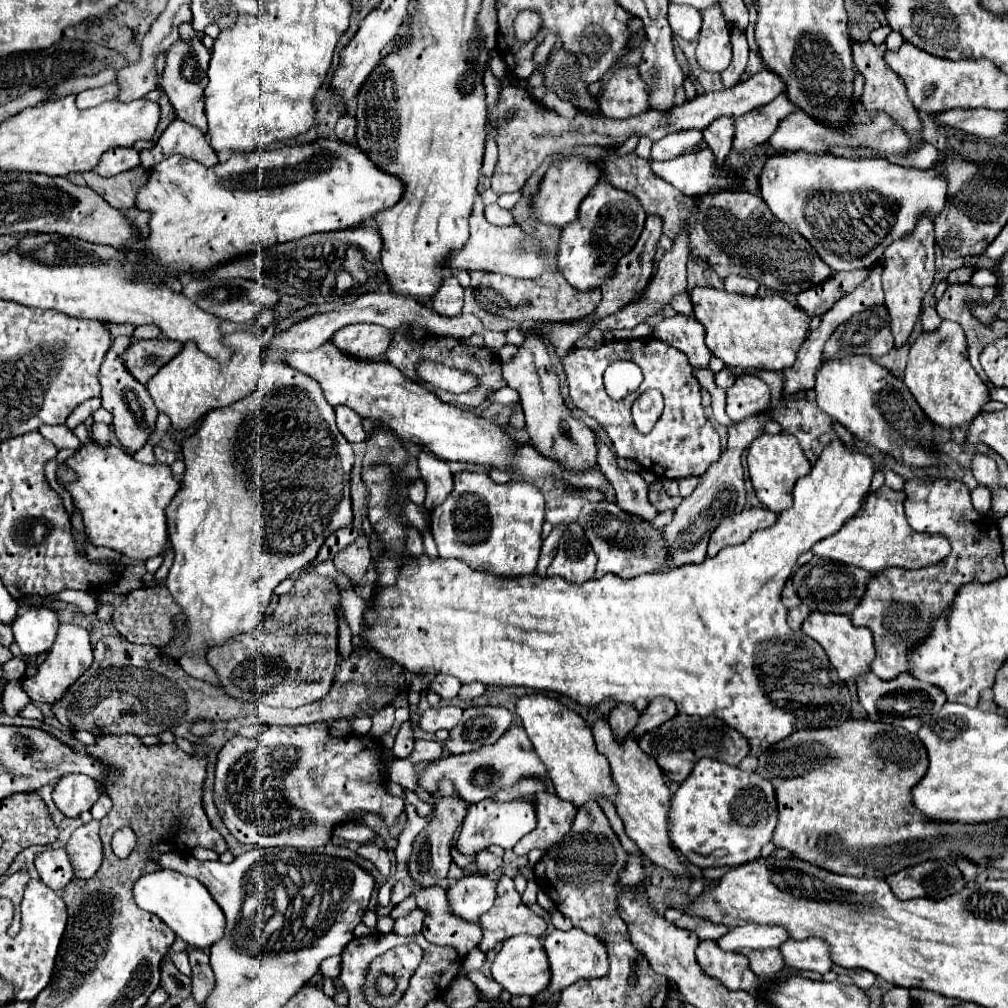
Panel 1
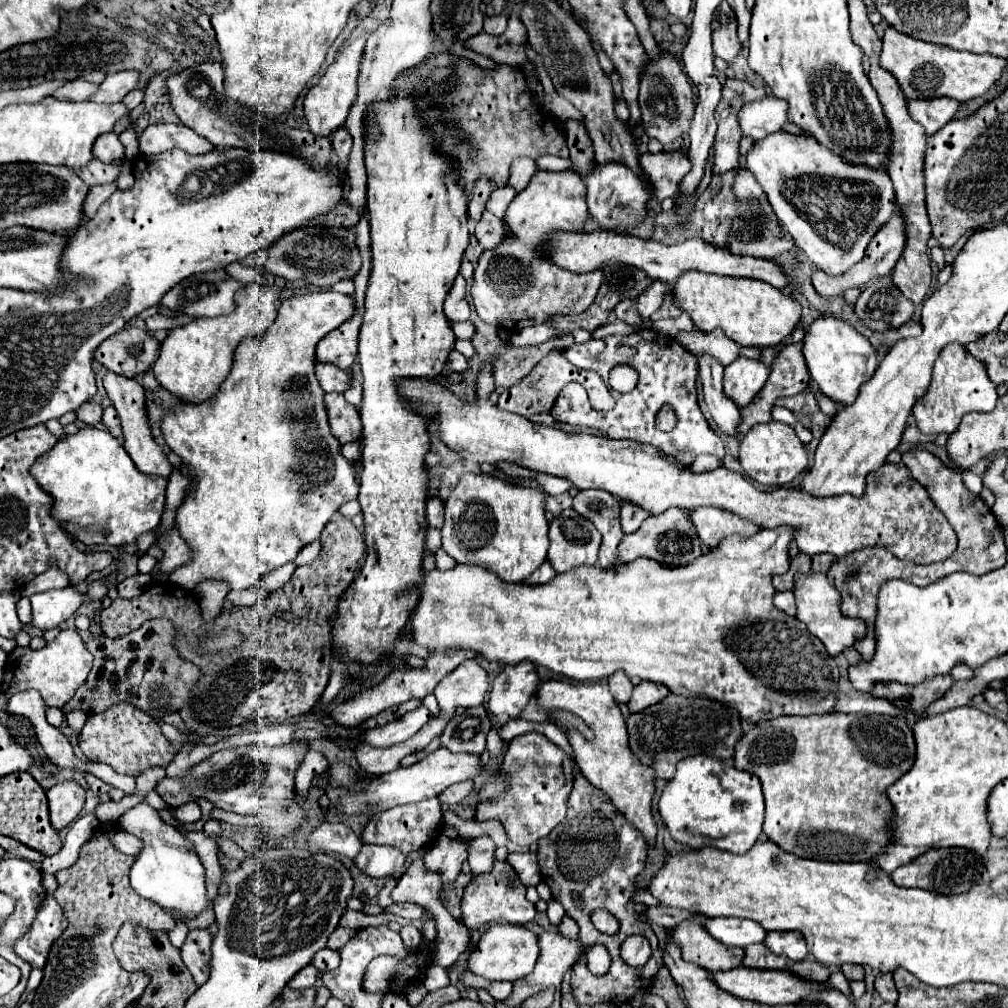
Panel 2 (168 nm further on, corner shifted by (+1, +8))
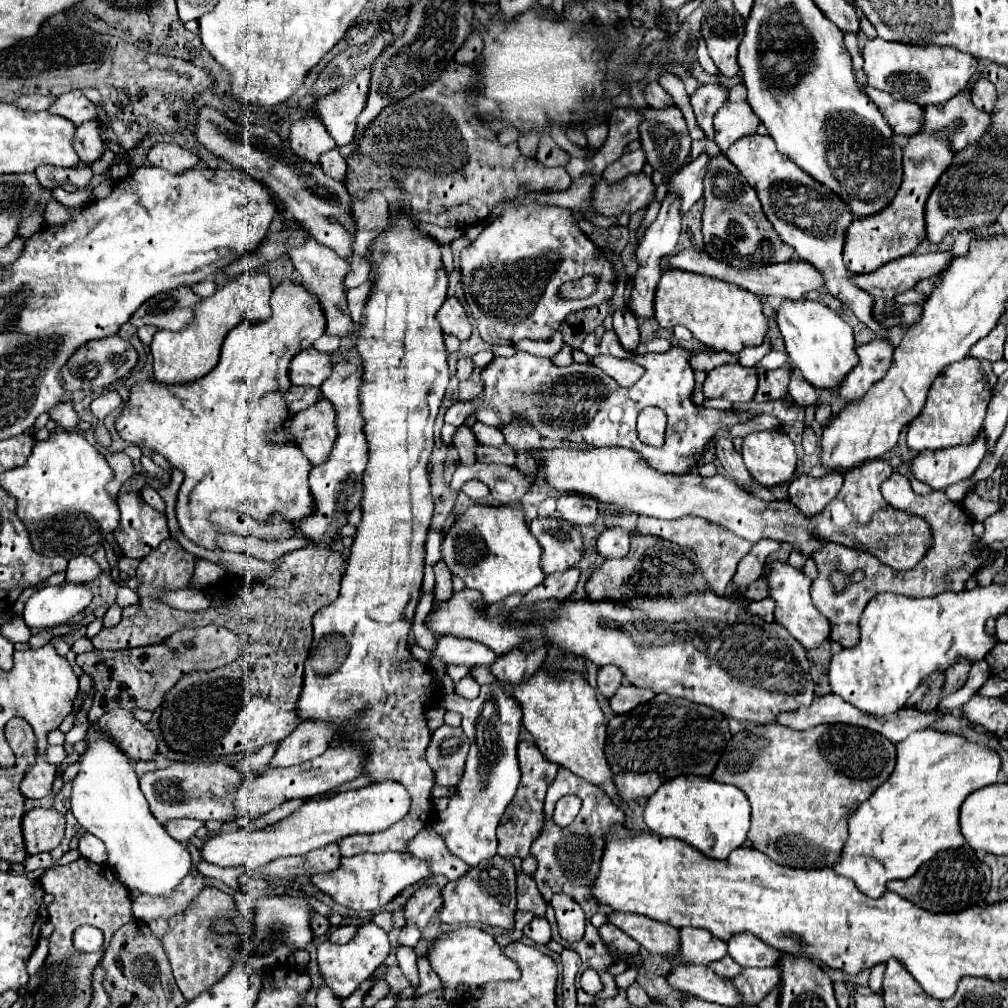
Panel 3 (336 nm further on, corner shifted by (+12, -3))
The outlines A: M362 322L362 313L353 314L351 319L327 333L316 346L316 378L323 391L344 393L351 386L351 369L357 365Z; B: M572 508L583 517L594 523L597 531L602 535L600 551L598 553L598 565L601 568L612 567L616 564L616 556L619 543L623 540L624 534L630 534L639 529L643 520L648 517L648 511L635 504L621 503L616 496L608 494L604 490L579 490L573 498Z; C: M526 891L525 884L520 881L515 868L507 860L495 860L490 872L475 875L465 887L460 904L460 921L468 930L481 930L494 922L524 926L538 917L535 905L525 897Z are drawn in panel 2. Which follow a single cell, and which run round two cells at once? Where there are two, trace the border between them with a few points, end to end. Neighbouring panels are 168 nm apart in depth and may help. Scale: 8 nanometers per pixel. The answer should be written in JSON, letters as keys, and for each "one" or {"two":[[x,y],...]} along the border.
{"A":{"two":[[317,365],[319,363],[331,362],[340,368],[350,369]]},"B":{"two":[[621,503],[619,506],[619,524],[623,534]]},"C":"one"}

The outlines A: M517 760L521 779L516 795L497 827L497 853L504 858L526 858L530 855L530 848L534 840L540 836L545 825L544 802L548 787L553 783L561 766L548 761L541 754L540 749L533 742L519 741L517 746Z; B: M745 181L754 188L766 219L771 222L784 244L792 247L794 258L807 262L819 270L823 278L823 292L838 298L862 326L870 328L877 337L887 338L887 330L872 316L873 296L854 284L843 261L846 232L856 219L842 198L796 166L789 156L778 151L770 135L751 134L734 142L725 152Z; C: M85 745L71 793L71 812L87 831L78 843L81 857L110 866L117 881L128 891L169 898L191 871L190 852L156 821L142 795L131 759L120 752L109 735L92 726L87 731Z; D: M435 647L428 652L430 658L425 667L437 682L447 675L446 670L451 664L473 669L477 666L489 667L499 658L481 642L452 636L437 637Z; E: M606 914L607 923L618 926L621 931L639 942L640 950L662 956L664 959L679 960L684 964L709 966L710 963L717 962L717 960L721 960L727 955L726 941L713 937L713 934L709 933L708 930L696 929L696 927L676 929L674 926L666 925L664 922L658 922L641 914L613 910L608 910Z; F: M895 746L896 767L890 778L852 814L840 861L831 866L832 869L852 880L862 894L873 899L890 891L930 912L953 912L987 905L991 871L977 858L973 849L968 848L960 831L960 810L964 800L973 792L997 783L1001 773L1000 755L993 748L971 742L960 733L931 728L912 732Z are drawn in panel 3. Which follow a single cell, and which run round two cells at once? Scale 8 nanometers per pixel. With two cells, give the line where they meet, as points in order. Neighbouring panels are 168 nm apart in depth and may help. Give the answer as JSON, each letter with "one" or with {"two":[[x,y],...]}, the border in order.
{"A":"one","B":"one","C":{"two":[[87,833],[95,835],[104,844],[107,849],[107,863]]},"D":"one","E":{"two":[[679,929],[678,944],[678,959]]},"F":{"two":[[966,846],[941,850],[923,863],[910,877],[891,879],[885,886],[887,890]]}}

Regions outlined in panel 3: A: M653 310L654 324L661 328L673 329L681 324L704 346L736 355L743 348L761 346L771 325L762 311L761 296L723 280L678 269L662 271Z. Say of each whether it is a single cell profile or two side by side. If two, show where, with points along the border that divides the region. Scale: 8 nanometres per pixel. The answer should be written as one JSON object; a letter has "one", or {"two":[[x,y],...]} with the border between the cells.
{"A":"one"}

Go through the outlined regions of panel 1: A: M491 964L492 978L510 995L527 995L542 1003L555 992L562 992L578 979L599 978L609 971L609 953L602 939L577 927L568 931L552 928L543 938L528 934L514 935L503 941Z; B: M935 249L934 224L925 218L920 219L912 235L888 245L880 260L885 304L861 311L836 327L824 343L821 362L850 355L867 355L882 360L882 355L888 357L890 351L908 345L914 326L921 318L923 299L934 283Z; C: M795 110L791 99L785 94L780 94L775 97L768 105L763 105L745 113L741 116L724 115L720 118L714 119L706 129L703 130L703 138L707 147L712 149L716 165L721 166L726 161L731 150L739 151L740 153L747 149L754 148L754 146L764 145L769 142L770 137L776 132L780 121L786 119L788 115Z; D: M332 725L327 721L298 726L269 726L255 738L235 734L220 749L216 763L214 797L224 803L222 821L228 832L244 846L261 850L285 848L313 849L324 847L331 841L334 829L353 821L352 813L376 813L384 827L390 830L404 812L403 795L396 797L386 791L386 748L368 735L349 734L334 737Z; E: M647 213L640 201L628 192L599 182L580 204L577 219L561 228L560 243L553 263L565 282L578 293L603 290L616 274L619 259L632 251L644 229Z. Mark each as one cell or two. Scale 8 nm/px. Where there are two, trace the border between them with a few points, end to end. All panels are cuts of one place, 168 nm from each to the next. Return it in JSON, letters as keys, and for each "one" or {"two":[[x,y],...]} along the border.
{"A":{"two":[[542,939],[542,946],[547,955],[551,971],[551,981],[548,988],[534,999]]},"B":{"two":[[885,304],[888,325],[892,335],[892,346],[894,348]]},"C":{"two":[[734,117],[733,133],[732,149]]},"D":"one","E":"one"}

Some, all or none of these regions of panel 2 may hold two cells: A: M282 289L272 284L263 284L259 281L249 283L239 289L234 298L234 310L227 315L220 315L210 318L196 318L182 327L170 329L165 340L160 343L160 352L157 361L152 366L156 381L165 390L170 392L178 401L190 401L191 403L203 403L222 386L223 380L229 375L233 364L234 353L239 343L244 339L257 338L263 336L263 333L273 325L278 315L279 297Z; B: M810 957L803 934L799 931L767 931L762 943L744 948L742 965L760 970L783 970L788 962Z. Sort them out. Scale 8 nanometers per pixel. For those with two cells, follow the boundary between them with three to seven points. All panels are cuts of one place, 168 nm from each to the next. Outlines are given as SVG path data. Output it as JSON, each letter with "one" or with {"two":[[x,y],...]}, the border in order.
{"A":"one","B":{"two":[[763,942],[772,953],[783,954],[789,960]]}}

